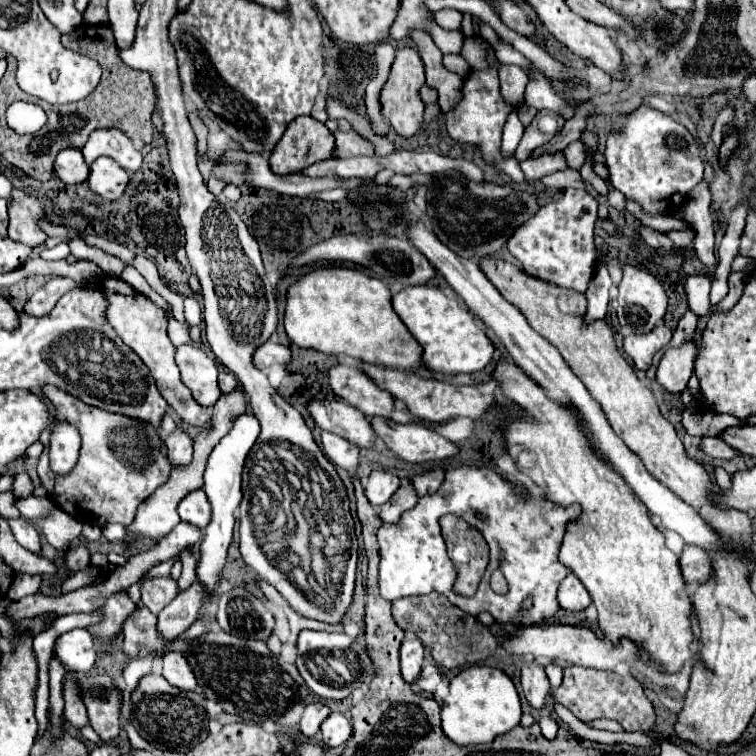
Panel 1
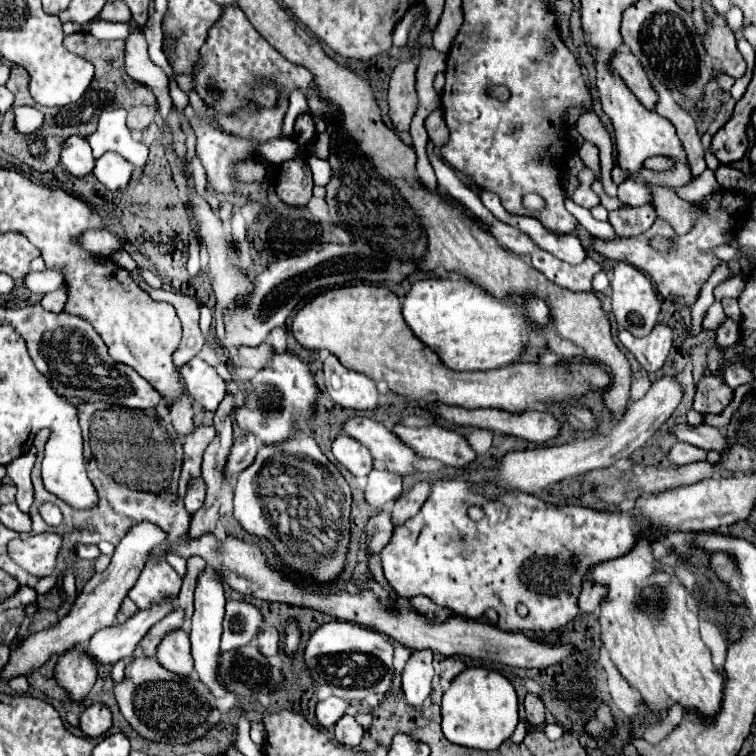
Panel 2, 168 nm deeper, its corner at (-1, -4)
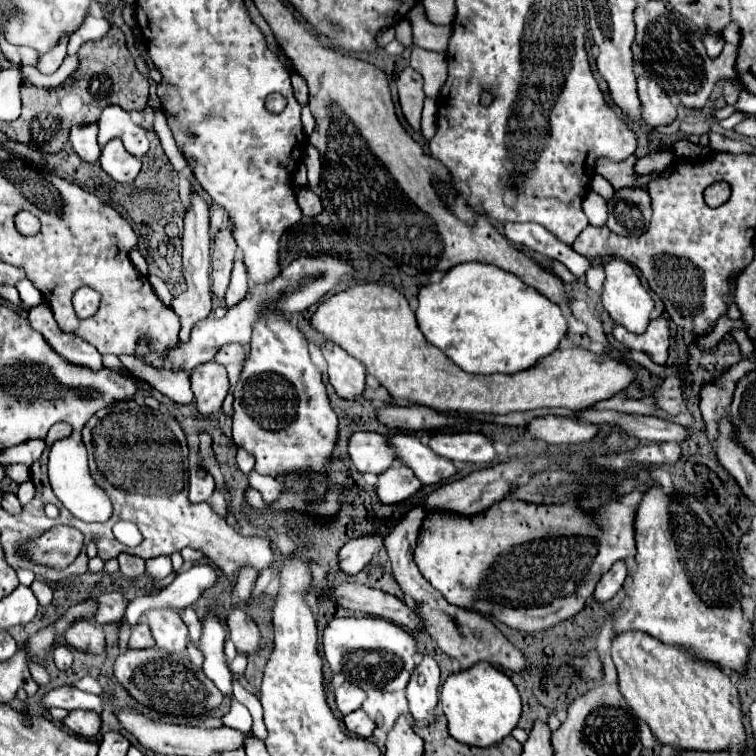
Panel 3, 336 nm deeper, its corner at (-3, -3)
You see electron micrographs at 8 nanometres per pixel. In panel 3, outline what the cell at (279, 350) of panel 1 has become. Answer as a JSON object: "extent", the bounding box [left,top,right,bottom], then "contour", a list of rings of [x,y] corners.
{"extent":[214,343,244,365],"contour":[[[232,343],[232,345],[224,345],[220,347],[220,351],[214,355],[214,361],[216,363],[222,363],[222,365],[242,365],[244,361],[244,347],[238,345],[238,343]]]}

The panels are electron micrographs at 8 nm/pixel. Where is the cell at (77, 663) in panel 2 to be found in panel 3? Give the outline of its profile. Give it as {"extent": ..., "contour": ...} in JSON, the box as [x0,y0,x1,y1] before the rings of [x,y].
{"extent":[66,619,106,653],"contour":[[[82,619],[74,621],[68,627],[66,643],[76,649],[90,651],[90,653],[102,653],[106,649],[102,627],[96,625],[94,621],[82,621]]]}

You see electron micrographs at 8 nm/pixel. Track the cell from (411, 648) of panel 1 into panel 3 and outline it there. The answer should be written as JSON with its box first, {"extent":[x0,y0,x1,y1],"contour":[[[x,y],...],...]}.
{"extent":[406,657,440,721],"contour":[[[424,657],[406,687],[406,697],[410,703],[410,713],[414,721],[428,719],[438,703],[438,687],[440,687],[440,669],[432,657]]]}

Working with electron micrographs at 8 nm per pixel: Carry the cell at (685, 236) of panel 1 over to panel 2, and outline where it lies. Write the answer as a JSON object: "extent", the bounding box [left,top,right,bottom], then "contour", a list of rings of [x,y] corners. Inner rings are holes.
{"extent":[594,190,748,306],"contour":[[[720,190],[720,192],[708,196],[702,204],[704,204],[706,214],[684,236],[678,236],[668,222],[656,220],[648,232],[644,232],[644,234],[640,234],[636,238],[620,238],[618,236],[612,242],[594,240],[594,250],[604,254],[606,258],[634,264],[638,270],[644,270],[654,280],[654,284],[658,286],[658,292],[664,298],[692,306],[696,302],[698,294],[700,294],[702,284],[708,280],[710,272],[718,264],[718,258],[714,258],[712,254],[704,254],[702,250],[712,250],[714,246],[722,246],[726,242],[724,232],[740,230],[740,226],[746,220],[746,214],[748,214],[748,200],[746,200],[746,196],[732,194],[732,192],[726,192],[726,190]],[[648,234],[660,234],[664,238],[670,238],[674,242],[674,248],[670,252],[654,250],[652,246],[648,246]]]}

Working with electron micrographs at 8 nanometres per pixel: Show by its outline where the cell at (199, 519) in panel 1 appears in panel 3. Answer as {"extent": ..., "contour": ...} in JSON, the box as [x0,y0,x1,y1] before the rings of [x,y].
{"extent":[190,467,216,503],"contour":[[[190,467],[190,501],[202,503],[208,501],[216,489],[212,475],[202,467]]]}

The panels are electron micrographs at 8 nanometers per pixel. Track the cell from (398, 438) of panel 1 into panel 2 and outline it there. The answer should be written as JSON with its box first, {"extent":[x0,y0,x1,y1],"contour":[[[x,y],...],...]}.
{"extent":[392,424,474,468],"contour":[[[396,424],[392,432],[418,456],[434,458],[444,462],[446,466],[462,468],[474,460],[474,450],[466,444],[466,440],[454,430],[446,430],[442,426],[420,426],[408,428]]]}

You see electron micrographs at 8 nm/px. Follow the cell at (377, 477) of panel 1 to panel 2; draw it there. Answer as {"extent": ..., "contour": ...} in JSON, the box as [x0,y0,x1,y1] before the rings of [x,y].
{"extent":[366,470,402,508],"contour":[[[372,470],[368,476],[368,486],[366,486],[366,500],[374,508],[384,508],[392,500],[396,500],[402,494],[402,476],[394,472],[378,472]]]}

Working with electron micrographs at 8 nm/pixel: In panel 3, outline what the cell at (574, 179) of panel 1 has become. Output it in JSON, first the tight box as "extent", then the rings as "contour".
{"extent":[590,173,614,199],"contour":[[[594,173],[590,180],[590,190],[598,193],[605,199],[610,199],[614,195],[614,189],[611,184],[601,175]]]}

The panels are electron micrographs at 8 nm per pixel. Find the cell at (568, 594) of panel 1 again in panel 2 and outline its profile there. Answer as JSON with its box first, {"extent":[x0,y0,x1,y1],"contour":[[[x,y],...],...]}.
{"extent":[578,582,606,612],"contour":[[[584,582],[582,592],[578,596],[580,612],[594,612],[600,606],[600,600],[604,598],[604,594],[606,594],[604,586],[596,586],[594,582]]]}

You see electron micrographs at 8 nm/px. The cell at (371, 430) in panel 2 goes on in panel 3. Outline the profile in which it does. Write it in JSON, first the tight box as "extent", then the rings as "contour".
{"extent":[390,433,458,485],"contour":[[[400,433],[400,435],[390,437],[390,443],[394,445],[394,449],[398,449],[398,457],[410,469],[414,469],[414,473],[424,485],[448,481],[450,477],[458,473],[458,467],[450,459],[436,455],[430,447],[422,445],[420,439],[414,435]]]}

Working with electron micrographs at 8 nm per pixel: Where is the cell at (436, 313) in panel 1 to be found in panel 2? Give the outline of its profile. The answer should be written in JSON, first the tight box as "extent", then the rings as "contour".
{"extent":[402,278,548,370],"contour":[[[430,278],[412,284],[402,304],[402,316],[450,370],[494,370],[518,360],[524,350],[522,330],[530,332],[530,320],[546,324],[548,306],[544,300],[522,296],[498,300],[466,278]]]}

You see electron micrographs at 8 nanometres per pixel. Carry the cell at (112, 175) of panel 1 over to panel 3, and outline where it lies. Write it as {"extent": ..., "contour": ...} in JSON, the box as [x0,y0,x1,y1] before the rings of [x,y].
{"extent":[100,139,140,183],"contour":[[[112,139],[104,145],[102,149],[102,155],[100,155],[100,163],[102,163],[102,169],[114,179],[114,181],[120,181],[120,183],[130,183],[136,179],[136,175],[140,173],[140,159],[130,155],[122,141],[120,139]]]}

